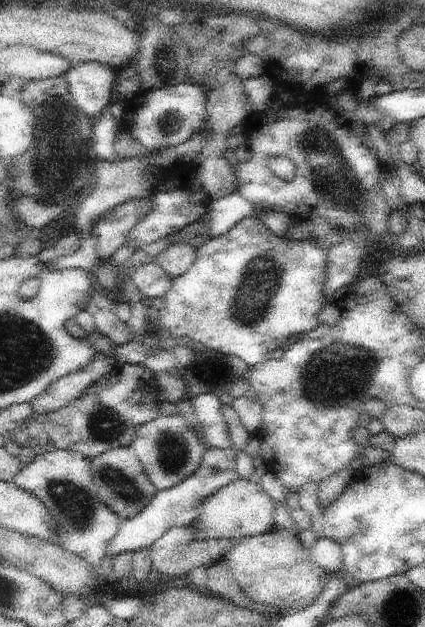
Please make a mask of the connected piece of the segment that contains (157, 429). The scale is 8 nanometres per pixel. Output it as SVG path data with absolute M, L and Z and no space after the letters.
M180 414L167 417L161 415L154 422L140 426L130 446L142 463L146 476L159 491L184 482L200 466L207 443L198 438L196 430L188 423L186 417Z

